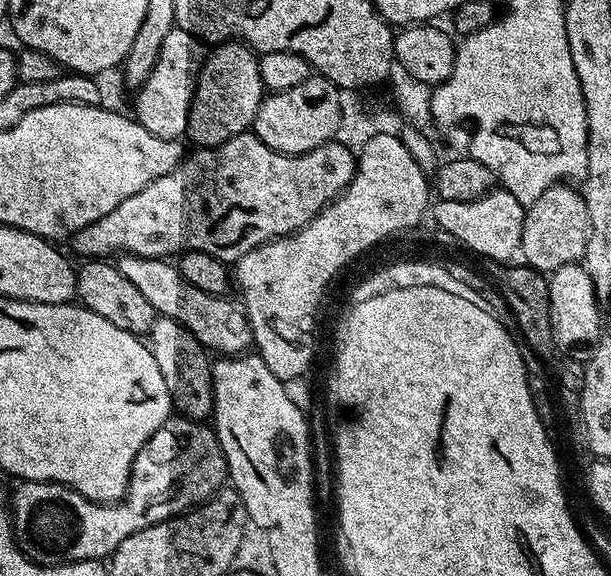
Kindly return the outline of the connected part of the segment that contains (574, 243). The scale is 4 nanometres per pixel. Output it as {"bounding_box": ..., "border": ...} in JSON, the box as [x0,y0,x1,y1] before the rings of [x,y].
{"bounding_box":[519,183,589,275],"border":[[[560,183],[549,187],[532,205],[526,206],[524,231],[519,248],[521,257],[531,268],[544,275],[556,269],[582,262],[587,232],[589,231],[589,211],[585,209],[585,199],[578,188],[570,189],[570,184]]]}

